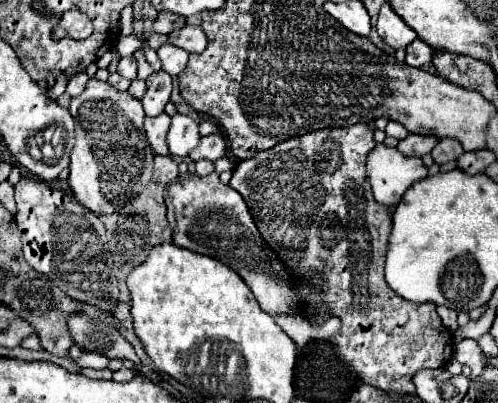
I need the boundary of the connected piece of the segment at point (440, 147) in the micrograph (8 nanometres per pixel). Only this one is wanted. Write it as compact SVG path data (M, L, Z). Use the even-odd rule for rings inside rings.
M441 138L437 142L437 146L431 150L431 156L433 156L433 160L437 164L445 164L449 160L457 160L461 156L461 152L463 152L463 148L461 148L461 144L457 140Z

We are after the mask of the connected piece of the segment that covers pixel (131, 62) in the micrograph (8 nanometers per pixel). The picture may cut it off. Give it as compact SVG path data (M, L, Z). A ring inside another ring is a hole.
M125 56L119 60L119 66L117 66L117 72L127 78L127 80L135 80L137 78L137 62L133 56Z

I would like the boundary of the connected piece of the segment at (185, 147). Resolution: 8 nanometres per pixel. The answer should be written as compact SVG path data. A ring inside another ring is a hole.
M177 114L171 118L171 128L167 134L167 144L169 152L173 156L189 156L189 152L199 144L201 134L199 134L199 124L183 114Z

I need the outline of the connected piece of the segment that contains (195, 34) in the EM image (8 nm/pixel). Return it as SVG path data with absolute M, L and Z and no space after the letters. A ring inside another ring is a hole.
M185 24L169 34L169 42L187 50L187 52L203 52L207 48L207 36L199 26Z

